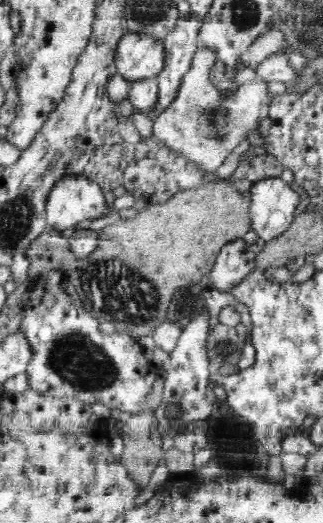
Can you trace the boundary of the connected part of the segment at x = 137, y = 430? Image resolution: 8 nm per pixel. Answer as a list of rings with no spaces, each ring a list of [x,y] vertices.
[[[153,412],[133,415],[123,423],[121,432],[124,441],[123,465],[131,477],[139,483],[149,483],[159,461],[164,458],[158,420]]]

